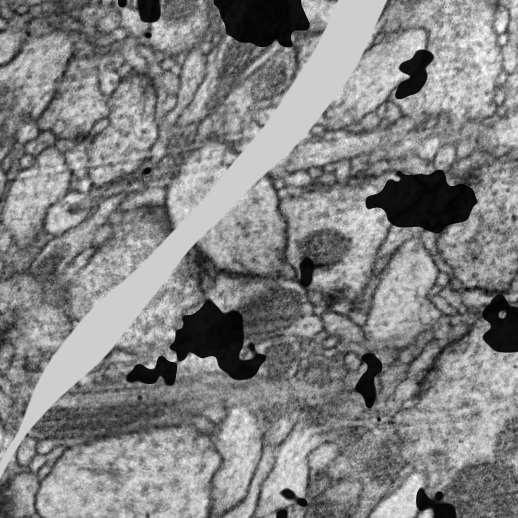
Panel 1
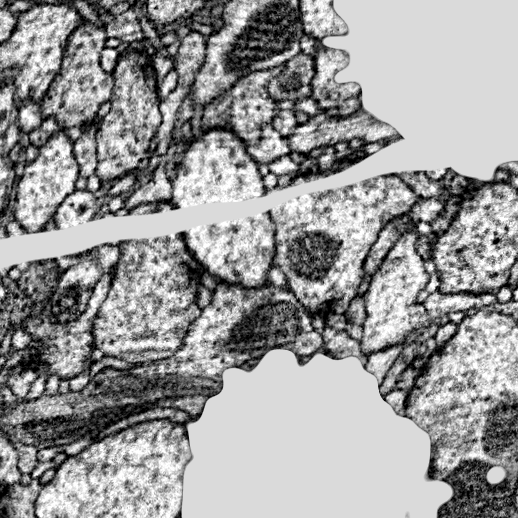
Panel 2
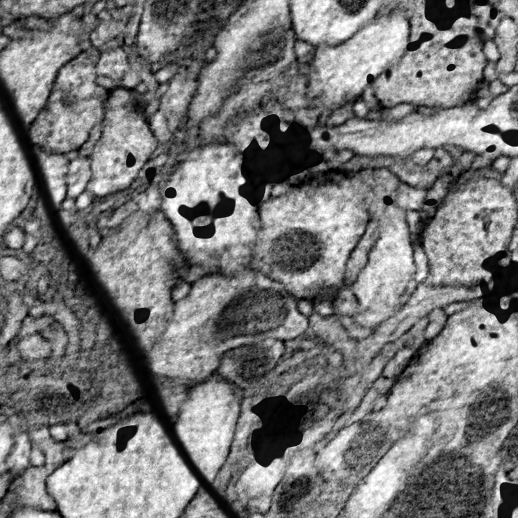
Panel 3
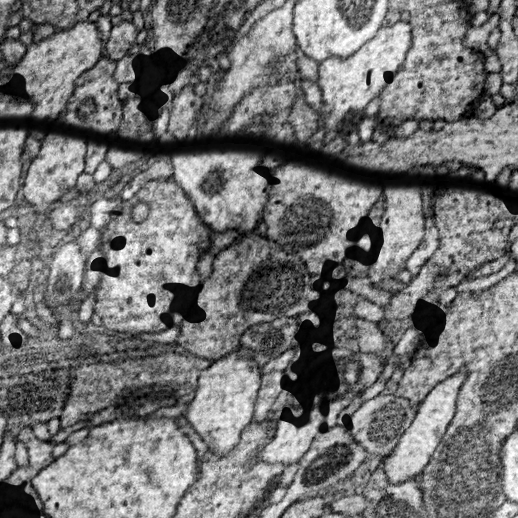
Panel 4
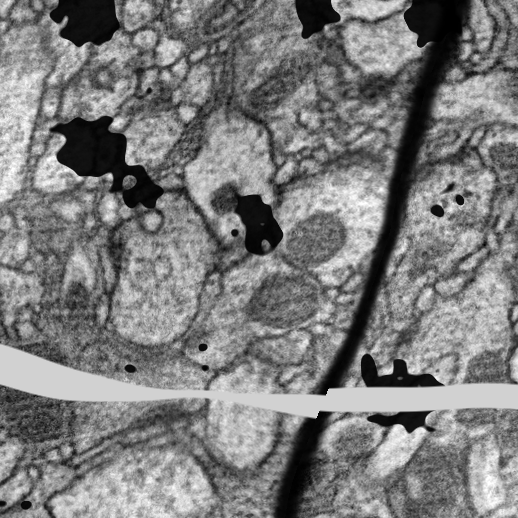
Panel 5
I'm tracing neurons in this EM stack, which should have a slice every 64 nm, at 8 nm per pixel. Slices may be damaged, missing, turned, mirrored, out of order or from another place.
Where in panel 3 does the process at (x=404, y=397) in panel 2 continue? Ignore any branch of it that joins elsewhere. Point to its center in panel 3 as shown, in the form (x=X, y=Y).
(x=369, y=402)

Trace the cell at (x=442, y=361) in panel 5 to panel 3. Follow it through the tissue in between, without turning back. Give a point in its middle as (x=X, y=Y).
(x=377, y=491)

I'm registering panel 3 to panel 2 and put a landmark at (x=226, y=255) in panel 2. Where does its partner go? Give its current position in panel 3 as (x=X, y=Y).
(x=211, y=248)

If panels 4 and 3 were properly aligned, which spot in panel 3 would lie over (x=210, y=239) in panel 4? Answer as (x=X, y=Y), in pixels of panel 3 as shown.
(x=191, y=268)

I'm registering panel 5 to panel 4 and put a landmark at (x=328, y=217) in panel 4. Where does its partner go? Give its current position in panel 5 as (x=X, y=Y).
(x=341, y=232)

